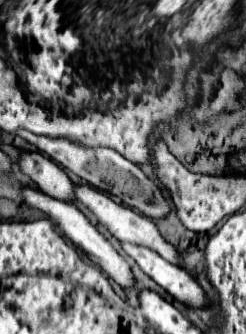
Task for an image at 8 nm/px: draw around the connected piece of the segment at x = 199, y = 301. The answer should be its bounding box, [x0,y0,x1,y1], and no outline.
[122,243,208,307]

